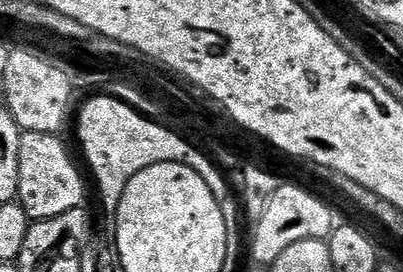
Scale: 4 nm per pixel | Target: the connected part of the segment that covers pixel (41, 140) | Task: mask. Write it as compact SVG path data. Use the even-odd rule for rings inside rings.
M23 133L19 159L19 206L31 216L32 222L53 219L65 215L65 211L80 208L83 202L83 177L77 166L71 162L67 149L63 146L62 136L54 133Z

